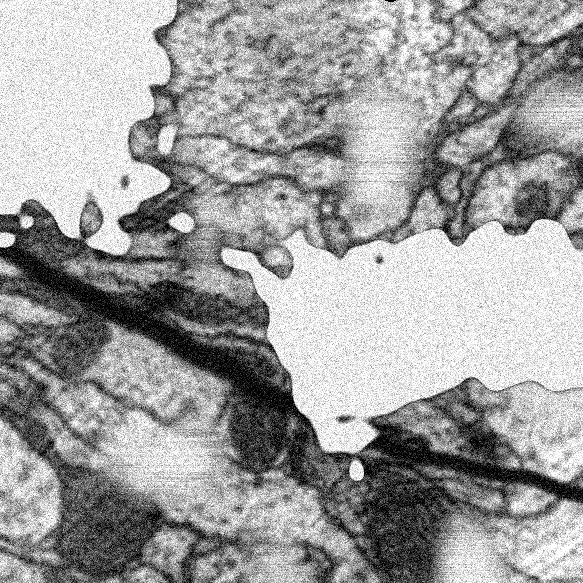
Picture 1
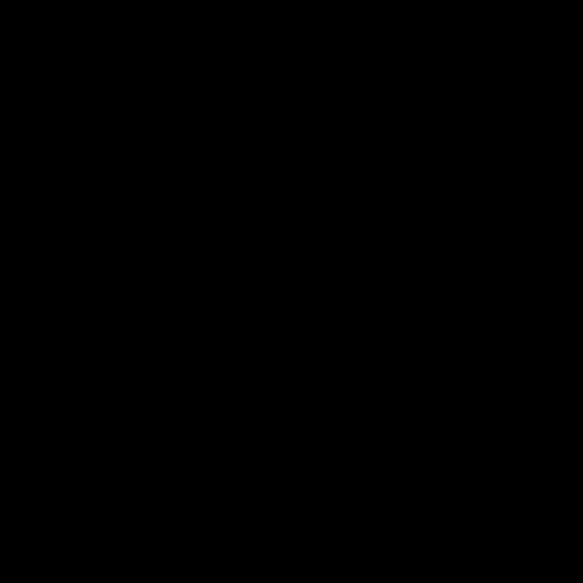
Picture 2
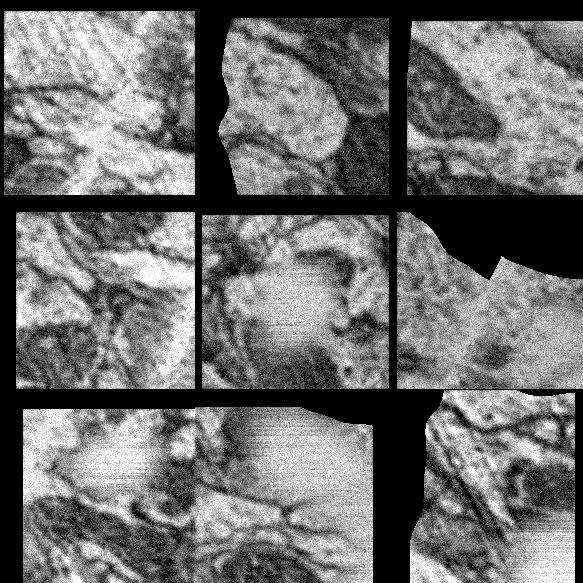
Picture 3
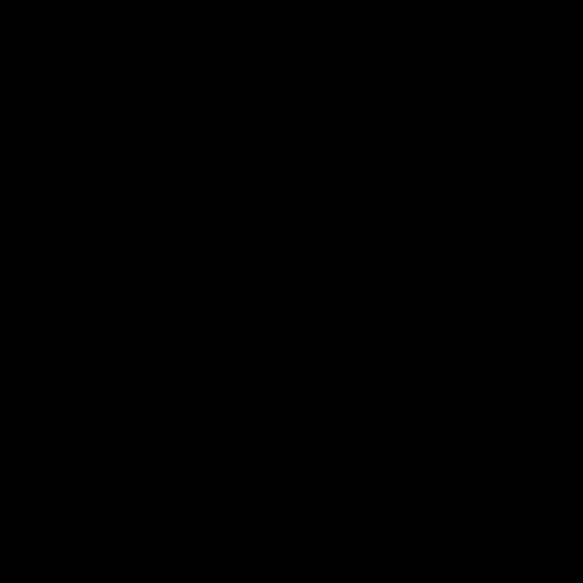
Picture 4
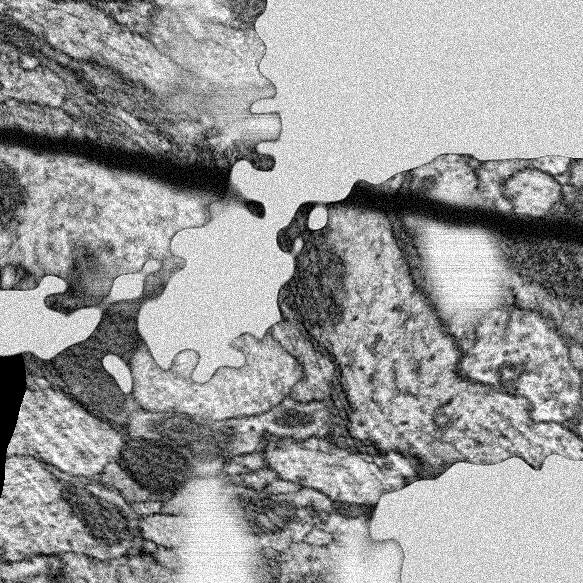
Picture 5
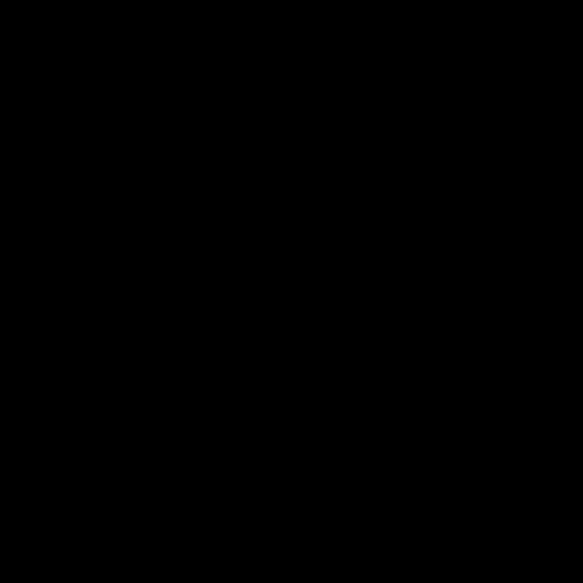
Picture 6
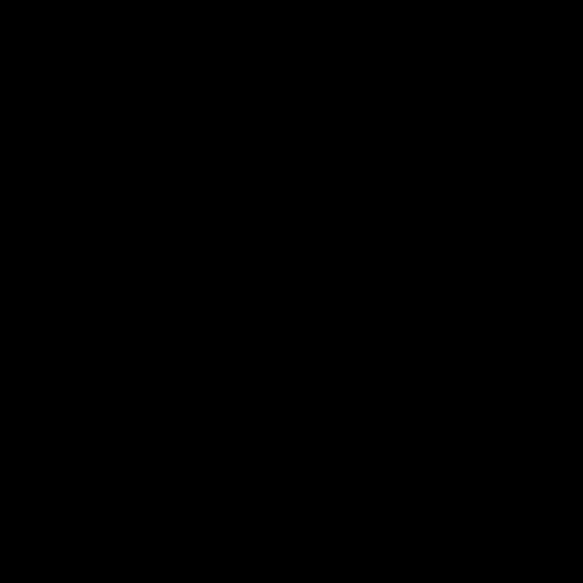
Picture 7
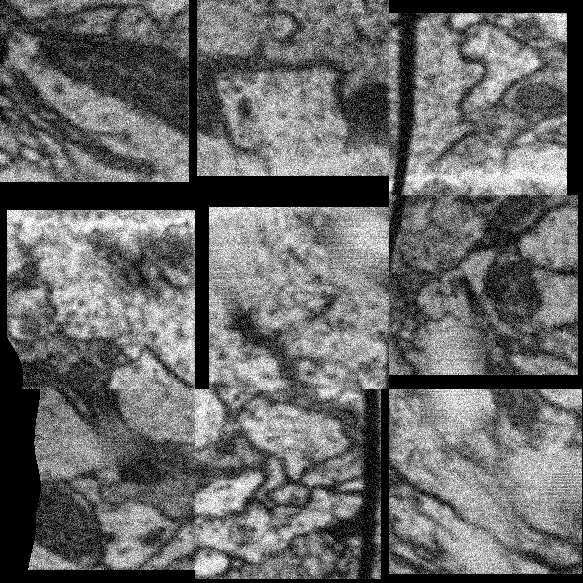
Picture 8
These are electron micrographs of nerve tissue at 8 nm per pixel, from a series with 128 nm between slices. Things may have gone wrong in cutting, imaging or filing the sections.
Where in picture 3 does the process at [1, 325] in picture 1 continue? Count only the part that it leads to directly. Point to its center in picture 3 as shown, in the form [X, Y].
[461, 167]

